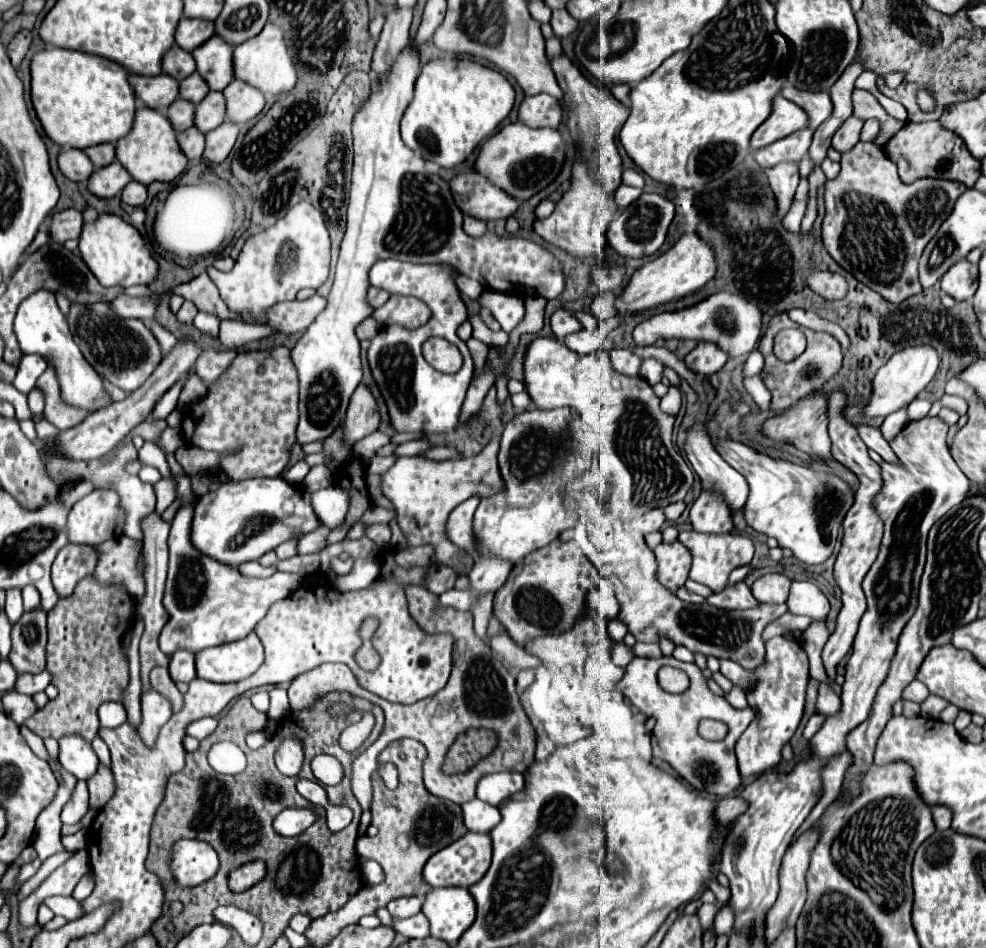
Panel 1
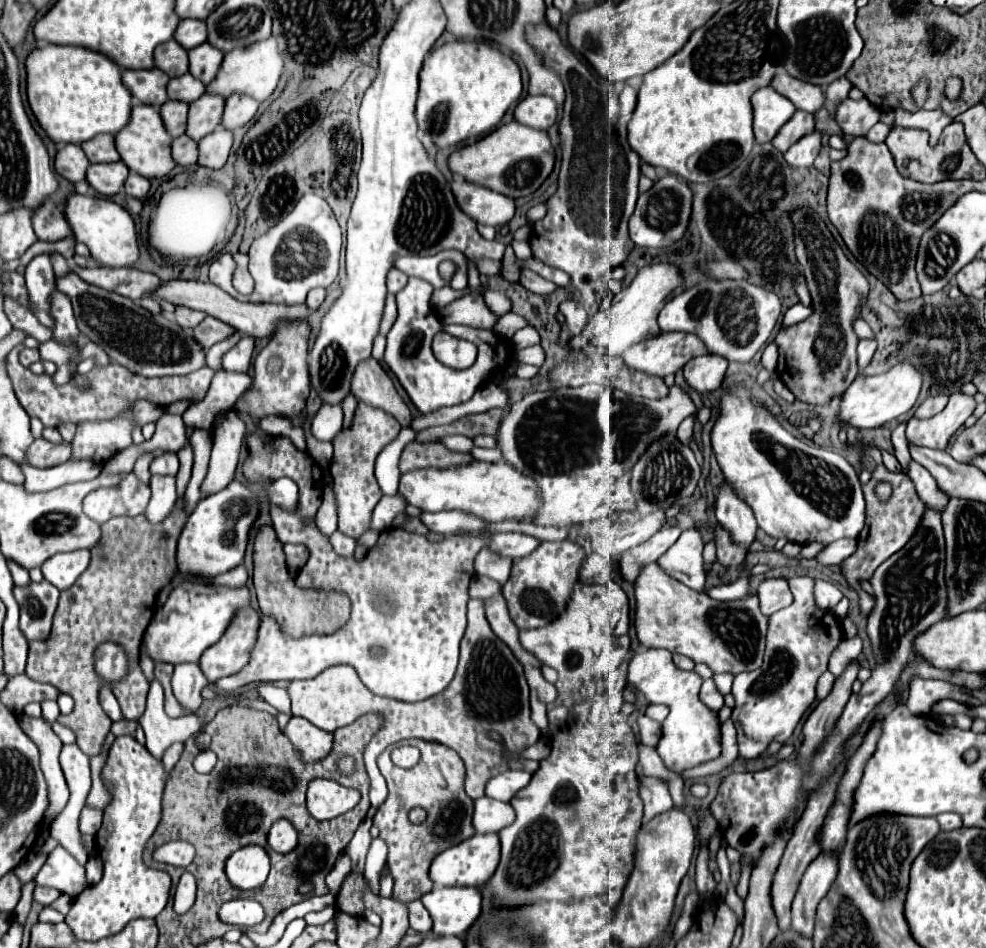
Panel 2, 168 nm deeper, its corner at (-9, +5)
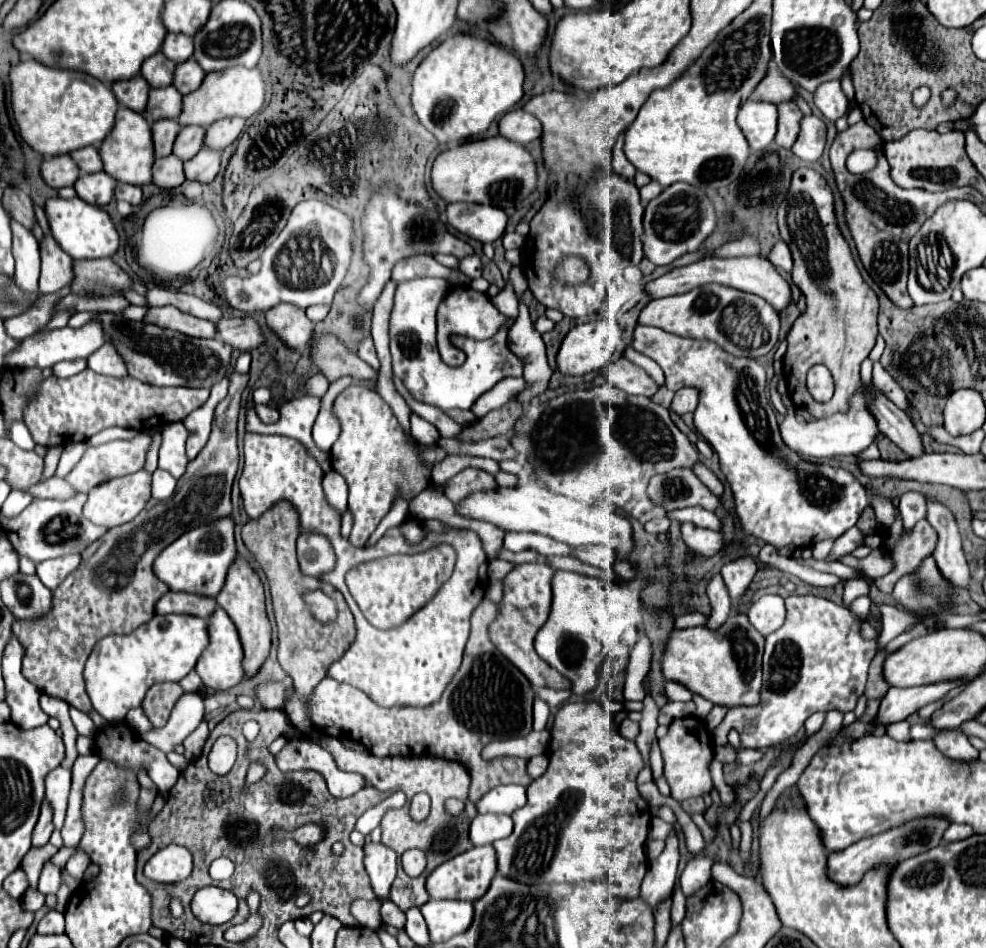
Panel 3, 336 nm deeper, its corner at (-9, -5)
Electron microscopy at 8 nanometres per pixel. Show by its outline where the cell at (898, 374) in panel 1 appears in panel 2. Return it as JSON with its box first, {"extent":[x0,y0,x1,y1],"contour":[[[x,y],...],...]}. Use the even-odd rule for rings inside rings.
{"extent":[837,361,923,429],"contour":[[[901,361],[895,367],[891,367],[891,371],[881,375],[873,375],[873,377],[859,375],[851,383],[851,387],[843,393],[837,419],[845,421],[851,427],[865,427],[865,429],[881,427],[911,411],[911,407],[915,405],[921,393],[921,387],[923,387],[923,373],[909,361]]]}

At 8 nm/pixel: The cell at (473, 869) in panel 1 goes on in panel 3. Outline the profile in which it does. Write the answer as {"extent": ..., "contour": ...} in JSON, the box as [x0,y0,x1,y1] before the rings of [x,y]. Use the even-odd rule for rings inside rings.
{"extent":[427,843,497,901],"contour":[[[493,843],[489,845],[474,846],[453,857],[451,861],[439,865],[429,877],[427,877],[427,893],[431,899],[463,899],[463,901],[477,901],[483,893],[487,893],[487,887],[491,885],[491,879],[497,873],[497,857]]]}

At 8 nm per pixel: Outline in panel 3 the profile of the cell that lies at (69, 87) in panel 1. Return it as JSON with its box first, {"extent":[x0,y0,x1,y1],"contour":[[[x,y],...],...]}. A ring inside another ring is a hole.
{"extent":[9,59,117,155],"contour":[[[33,59],[9,71],[11,109],[23,141],[41,155],[63,155],[87,145],[99,145],[113,129],[117,99],[99,79],[65,69],[51,69]]]}

